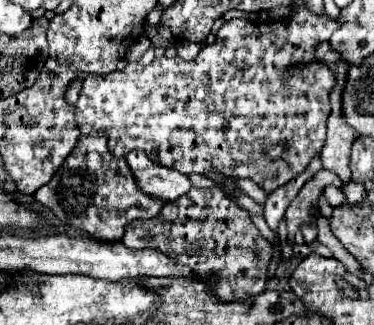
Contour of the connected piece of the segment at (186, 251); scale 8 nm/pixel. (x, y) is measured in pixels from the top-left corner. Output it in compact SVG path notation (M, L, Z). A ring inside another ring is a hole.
M218 186L192 188L176 202L164 204L158 218L130 222L122 244L138 250L162 250L174 262L190 266L202 282L214 286L214 294L222 300L242 300L266 290L266 268L272 258L272 244L260 234L248 212L238 208Z

